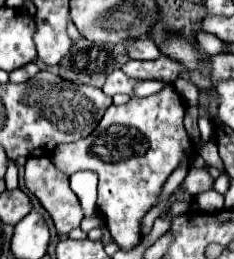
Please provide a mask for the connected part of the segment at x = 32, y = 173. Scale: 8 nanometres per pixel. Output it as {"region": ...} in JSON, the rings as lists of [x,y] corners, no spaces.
{"region":[[[49,158],[27,160],[25,186],[49,212],[57,234],[69,234],[73,228],[79,228],[83,220],[81,204],[69,188],[69,176],[59,172]]]}

